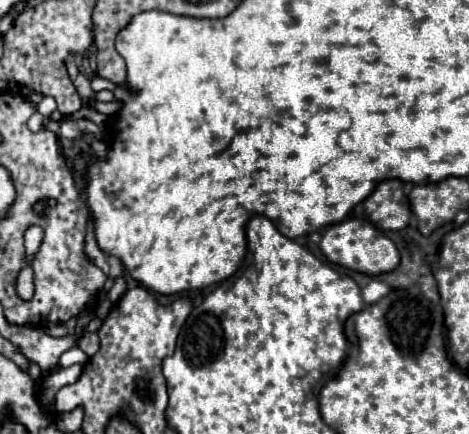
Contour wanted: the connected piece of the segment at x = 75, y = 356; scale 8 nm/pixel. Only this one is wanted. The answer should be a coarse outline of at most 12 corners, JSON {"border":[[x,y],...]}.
{"border":[[78,347],[68,349],[60,357],[62,367],[86,363],[88,355]]}

